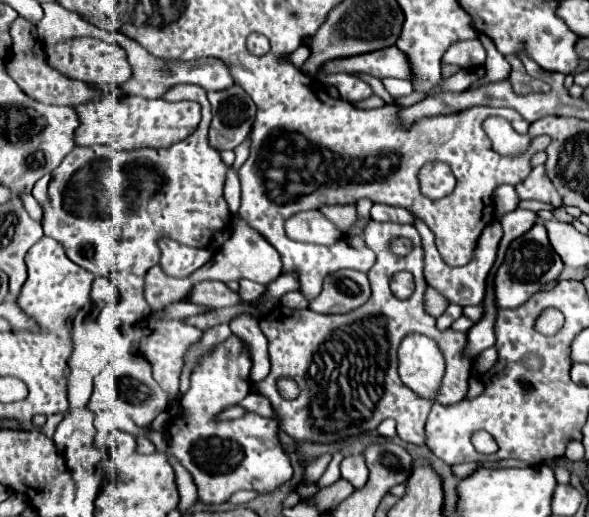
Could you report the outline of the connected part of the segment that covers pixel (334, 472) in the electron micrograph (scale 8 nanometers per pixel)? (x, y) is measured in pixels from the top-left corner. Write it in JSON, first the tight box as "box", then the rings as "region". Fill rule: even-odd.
{"box":[316,452,344,488],"region":[[[337,452],[333,455],[327,470],[319,481],[316,482],[320,488],[329,486],[341,478],[340,463],[342,462],[342,459],[344,459],[344,457],[341,452]]]}

